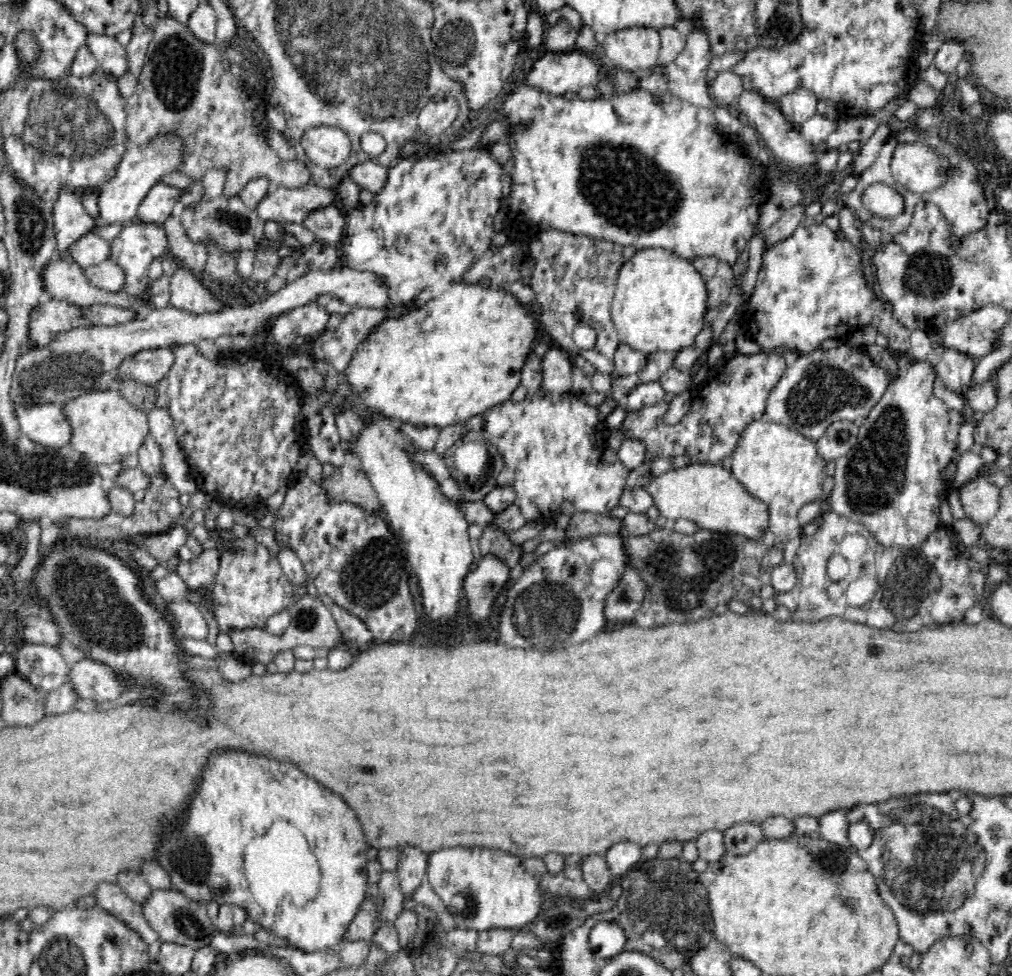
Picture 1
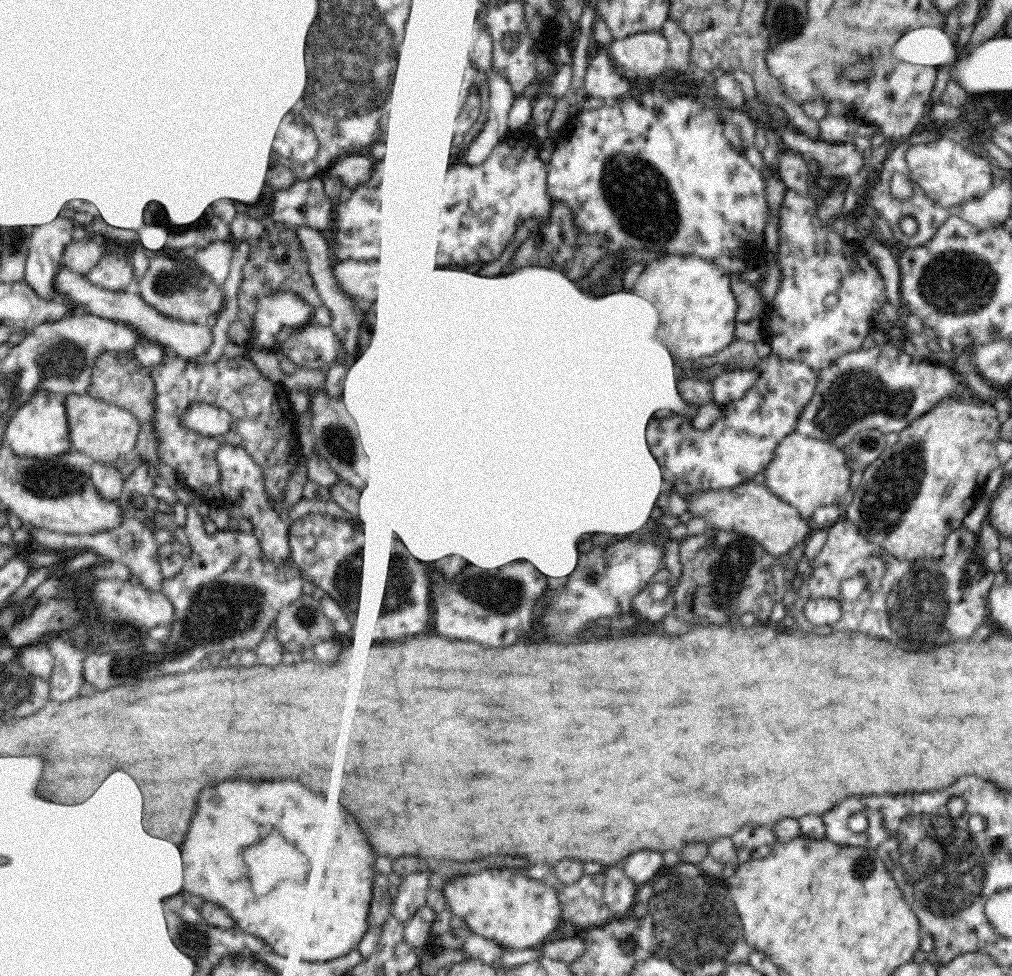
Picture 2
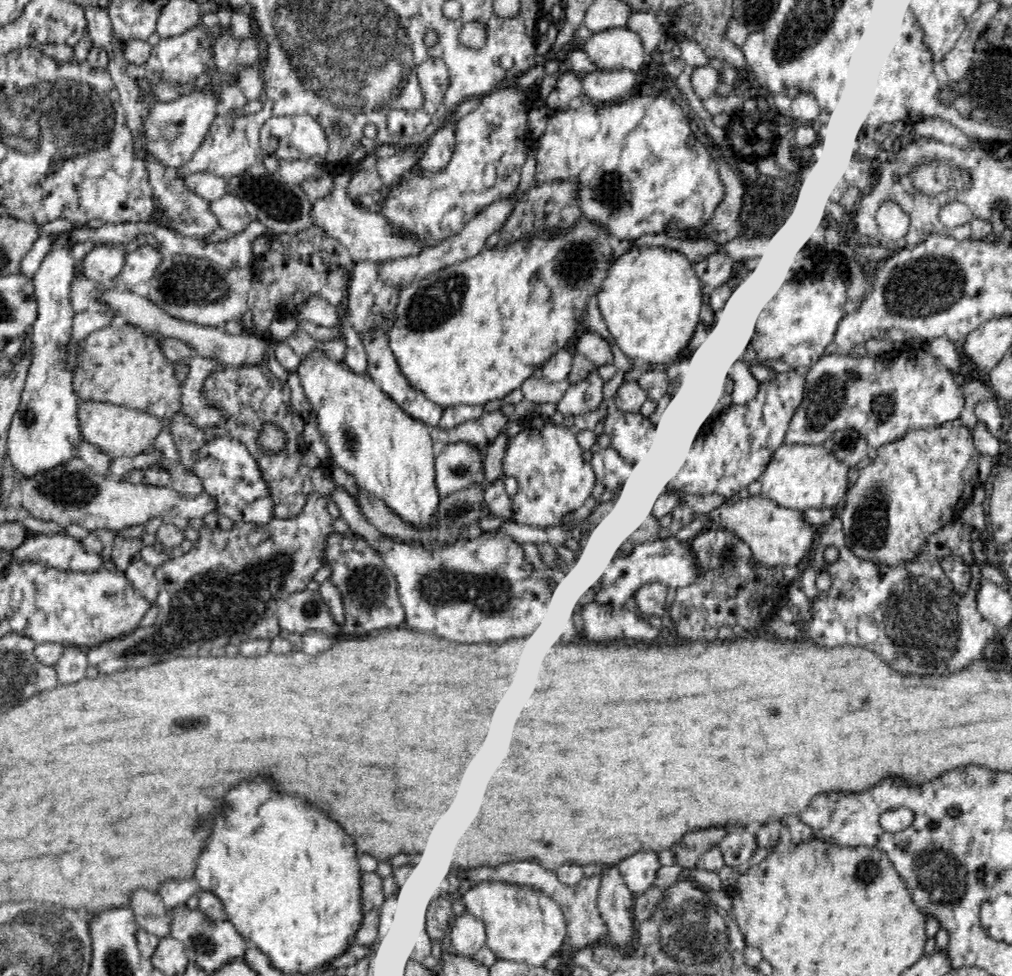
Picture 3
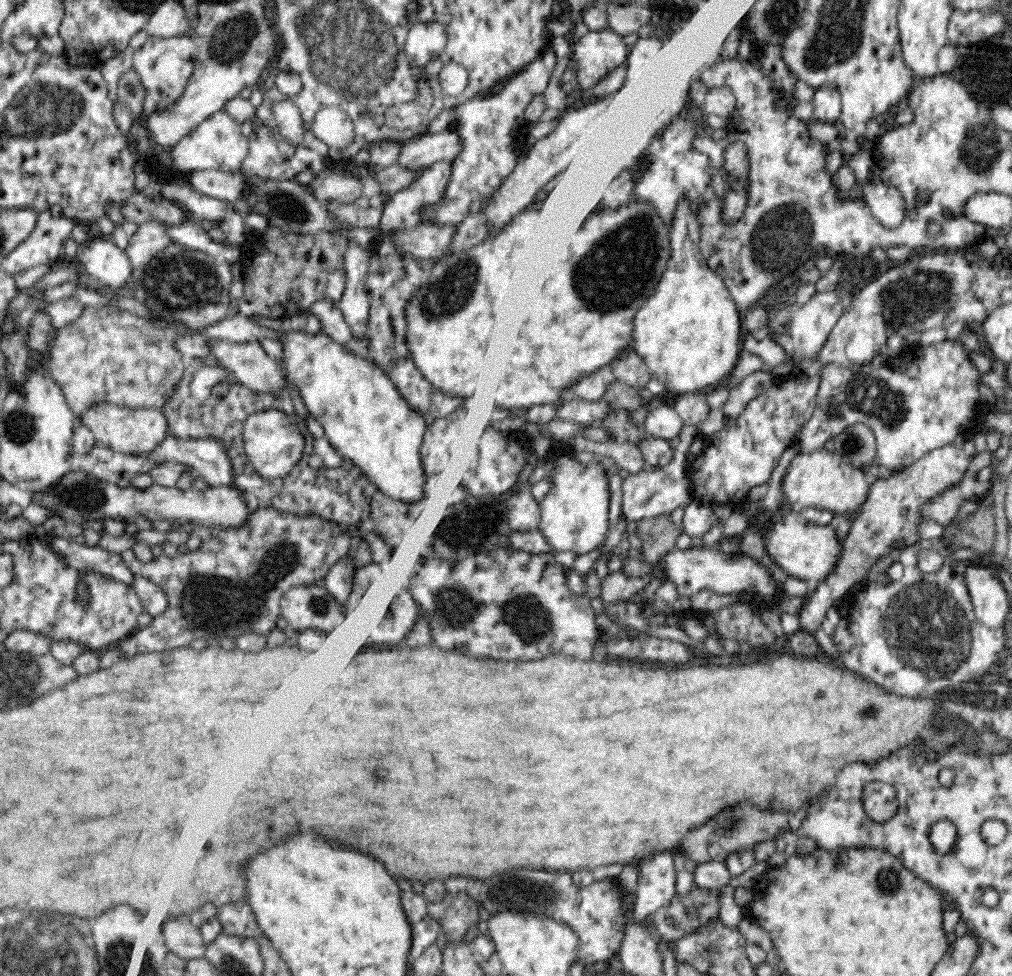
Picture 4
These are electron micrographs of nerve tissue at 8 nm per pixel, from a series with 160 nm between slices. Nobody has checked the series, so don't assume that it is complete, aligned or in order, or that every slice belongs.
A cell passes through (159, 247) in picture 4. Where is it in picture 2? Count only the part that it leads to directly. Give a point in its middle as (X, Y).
(113, 273)

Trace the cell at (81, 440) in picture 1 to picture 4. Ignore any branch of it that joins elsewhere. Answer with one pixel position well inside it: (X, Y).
(128, 431)

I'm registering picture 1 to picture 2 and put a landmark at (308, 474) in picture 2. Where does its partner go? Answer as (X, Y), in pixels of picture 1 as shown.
(322, 476)

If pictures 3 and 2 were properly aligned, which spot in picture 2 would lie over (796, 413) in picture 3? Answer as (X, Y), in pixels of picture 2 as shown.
(812, 413)

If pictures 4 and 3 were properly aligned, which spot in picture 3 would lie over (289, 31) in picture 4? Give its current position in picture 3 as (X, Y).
(295, 36)

